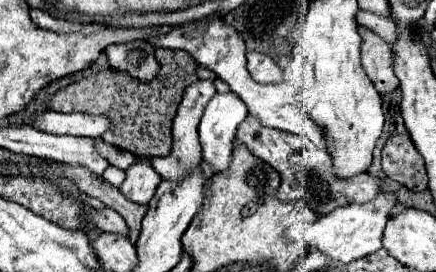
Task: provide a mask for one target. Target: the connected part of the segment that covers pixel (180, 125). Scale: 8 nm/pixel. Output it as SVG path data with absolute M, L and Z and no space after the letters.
M198 79L196 83L192 83L188 89L186 89L186 95L178 107L178 113L174 117L174 127L172 127L172 133L174 133L174 147L172 147L172 153L168 157L150 157L148 161L152 163L154 171L162 177L162 179L170 179L170 181L178 181L180 177L188 175L190 169L194 169L196 165L200 165L202 161L202 151L200 151L200 141L198 141L198 123L200 123L200 117L202 117L202 111L208 103L208 99L216 93L216 87L214 87L214 79Z

